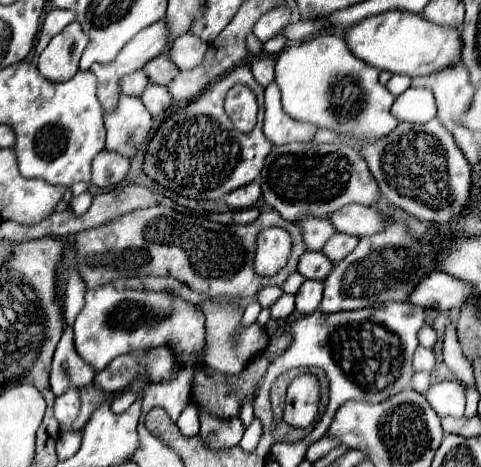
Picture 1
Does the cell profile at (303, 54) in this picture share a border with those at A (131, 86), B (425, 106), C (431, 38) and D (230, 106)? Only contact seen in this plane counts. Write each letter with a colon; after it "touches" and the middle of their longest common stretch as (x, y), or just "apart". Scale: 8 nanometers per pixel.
A: apart
B: touches (392, 110)
C: touches (356, 55)
D: apart

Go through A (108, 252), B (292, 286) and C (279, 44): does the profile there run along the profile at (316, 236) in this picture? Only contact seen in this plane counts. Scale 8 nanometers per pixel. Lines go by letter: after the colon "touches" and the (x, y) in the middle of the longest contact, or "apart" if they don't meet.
A: touches (302, 236)
B: apart
C: apart

